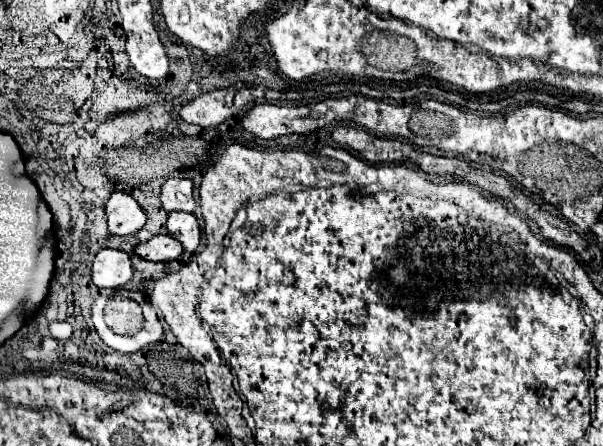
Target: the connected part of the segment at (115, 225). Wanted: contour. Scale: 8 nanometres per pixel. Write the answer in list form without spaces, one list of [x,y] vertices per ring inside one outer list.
[[[124,191],[112,193],[106,201],[106,217],[108,231],[114,235],[134,235],[146,225],[148,219],[138,201]]]

